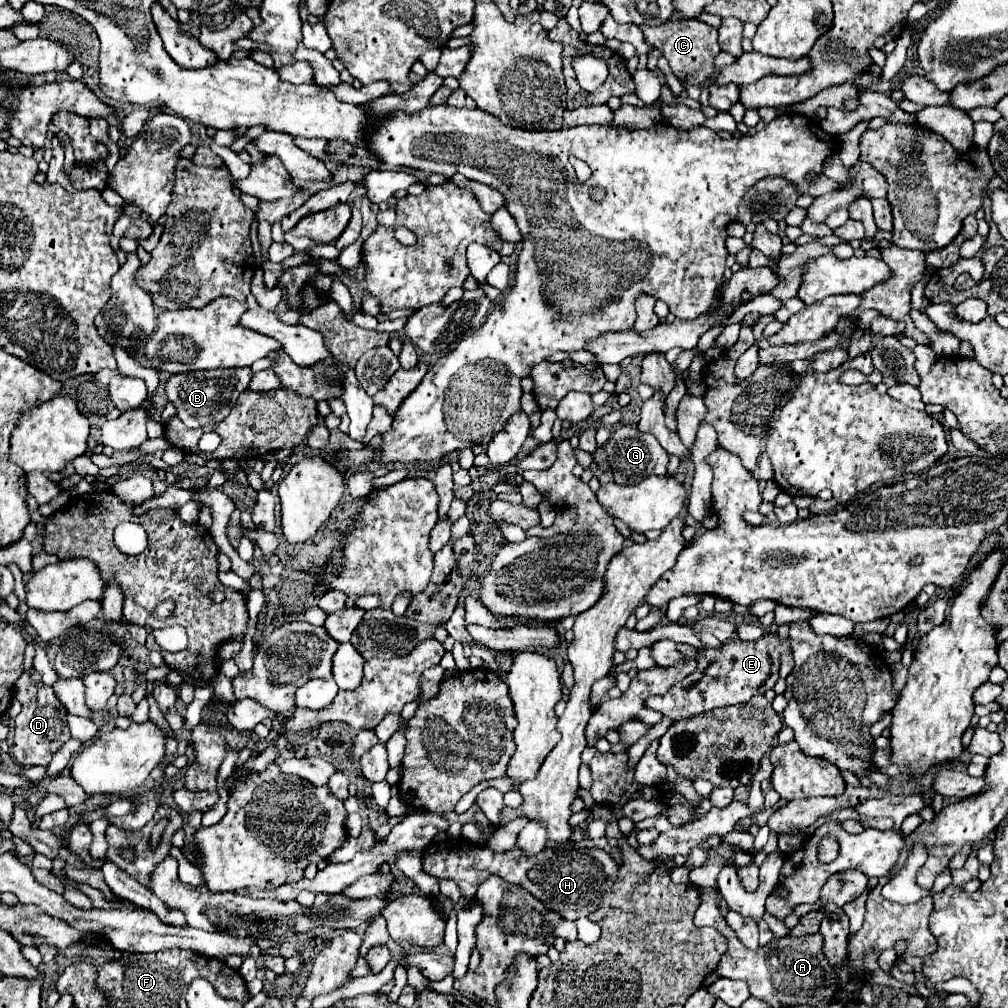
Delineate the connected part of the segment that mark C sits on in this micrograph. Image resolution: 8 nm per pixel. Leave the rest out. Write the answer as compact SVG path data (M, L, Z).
M671 19L659 27L641 27L641 29L647 37L647 43L651 43L663 53L663 57L669 61L671 71L683 85L703 85L715 77L717 69L713 61L715 55L721 51L721 47L717 43L717 29L713 29L711 25L699 19L687 19L687 21Z

